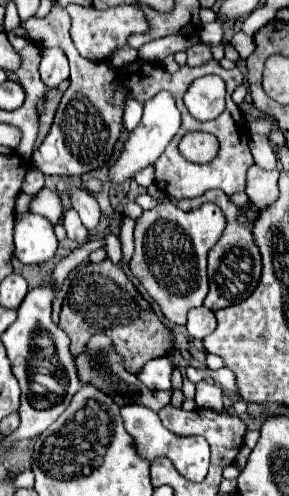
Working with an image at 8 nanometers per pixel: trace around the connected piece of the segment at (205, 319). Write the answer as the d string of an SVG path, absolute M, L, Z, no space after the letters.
M199 306L199 308L193 308L189 312L189 318L187 318L187 330L193 338L199 338L203 340L205 336L209 336L213 330L215 330L217 322L215 322L215 314L213 310L205 308L205 306Z

